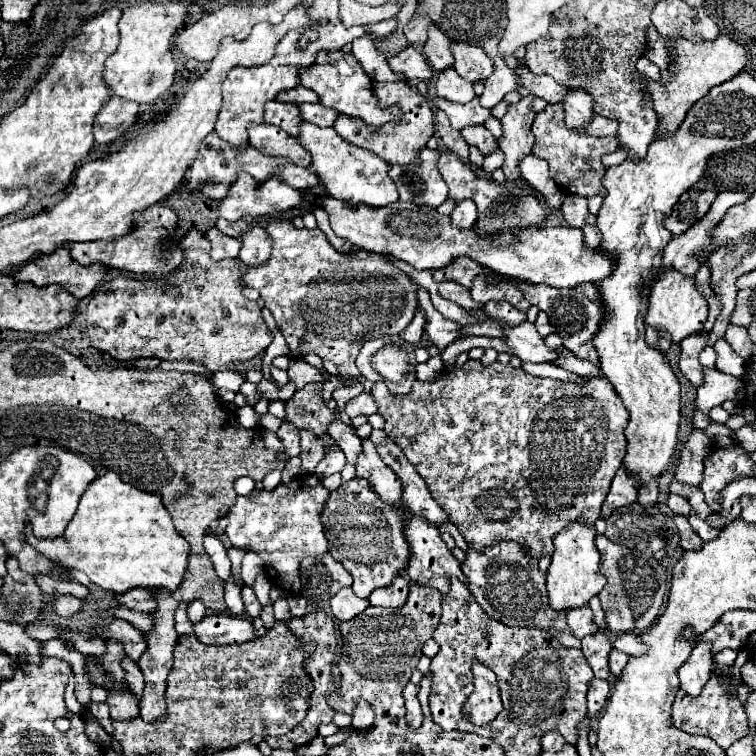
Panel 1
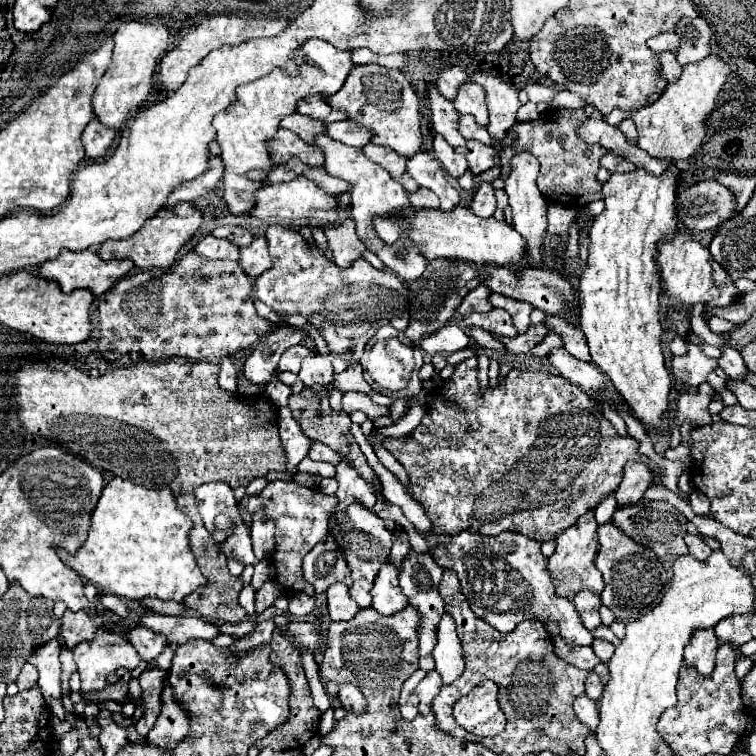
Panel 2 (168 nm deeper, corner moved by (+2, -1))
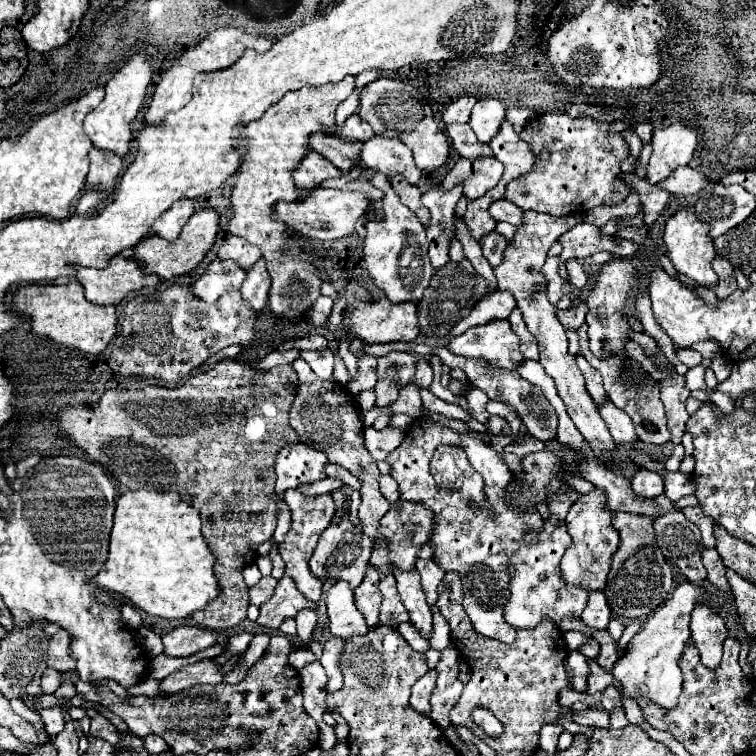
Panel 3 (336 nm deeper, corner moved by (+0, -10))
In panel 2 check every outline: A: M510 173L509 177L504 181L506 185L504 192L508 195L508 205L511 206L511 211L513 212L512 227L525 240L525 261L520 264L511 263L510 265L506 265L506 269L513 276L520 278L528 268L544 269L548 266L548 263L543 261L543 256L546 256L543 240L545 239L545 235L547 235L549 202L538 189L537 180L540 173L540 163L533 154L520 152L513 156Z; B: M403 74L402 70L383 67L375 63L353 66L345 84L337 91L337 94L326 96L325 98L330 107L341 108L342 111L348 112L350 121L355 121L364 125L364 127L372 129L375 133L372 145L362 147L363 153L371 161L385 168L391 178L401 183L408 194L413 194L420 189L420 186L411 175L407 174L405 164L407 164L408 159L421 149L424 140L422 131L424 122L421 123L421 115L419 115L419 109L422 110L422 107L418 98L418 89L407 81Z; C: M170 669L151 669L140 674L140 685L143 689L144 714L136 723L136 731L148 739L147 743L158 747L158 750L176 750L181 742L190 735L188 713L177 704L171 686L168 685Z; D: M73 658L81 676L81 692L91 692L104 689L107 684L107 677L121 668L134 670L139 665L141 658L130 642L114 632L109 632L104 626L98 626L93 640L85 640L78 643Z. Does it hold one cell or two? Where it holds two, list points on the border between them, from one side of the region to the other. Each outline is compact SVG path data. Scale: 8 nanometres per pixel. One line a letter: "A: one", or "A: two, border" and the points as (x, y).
A: one
B: two, border (372, 145), (388, 146), (407, 159)
C: two, border (167, 683), (161, 692), (159, 714), (146, 736)
D: one

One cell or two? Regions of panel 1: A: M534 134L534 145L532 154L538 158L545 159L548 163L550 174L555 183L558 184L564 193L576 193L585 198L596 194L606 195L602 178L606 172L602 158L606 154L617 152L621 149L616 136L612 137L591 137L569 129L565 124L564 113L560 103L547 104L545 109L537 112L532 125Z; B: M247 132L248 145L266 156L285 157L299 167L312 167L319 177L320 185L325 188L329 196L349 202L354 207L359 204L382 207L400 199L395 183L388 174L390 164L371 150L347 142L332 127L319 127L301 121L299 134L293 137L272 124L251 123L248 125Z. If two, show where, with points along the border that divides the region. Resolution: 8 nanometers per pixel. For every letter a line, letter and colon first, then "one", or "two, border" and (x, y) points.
A: one
B: two, border (296, 136), (298, 143), (310, 156), (310, 166)

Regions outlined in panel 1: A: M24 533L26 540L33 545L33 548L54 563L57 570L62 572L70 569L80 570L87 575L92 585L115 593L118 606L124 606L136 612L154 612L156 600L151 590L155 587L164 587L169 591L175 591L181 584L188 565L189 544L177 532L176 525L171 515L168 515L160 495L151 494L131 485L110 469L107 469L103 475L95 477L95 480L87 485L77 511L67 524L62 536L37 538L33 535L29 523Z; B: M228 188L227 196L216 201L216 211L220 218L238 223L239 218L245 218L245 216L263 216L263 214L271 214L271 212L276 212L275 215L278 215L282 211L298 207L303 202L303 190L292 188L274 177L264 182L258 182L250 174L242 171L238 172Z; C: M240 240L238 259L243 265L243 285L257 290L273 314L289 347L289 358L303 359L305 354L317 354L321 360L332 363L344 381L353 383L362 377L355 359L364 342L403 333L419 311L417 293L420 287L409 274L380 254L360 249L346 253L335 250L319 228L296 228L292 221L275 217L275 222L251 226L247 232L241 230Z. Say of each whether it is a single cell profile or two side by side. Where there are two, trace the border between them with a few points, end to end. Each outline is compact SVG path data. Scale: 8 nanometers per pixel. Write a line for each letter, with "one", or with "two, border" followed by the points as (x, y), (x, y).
A: two, border (150, 590), (145, 587), (136, 586), (116, 595)
B: one
C: two, border (264, 224), (264, 230), (271, 238), (270, 253), (265, 261), (257, 265), (243, 266)

